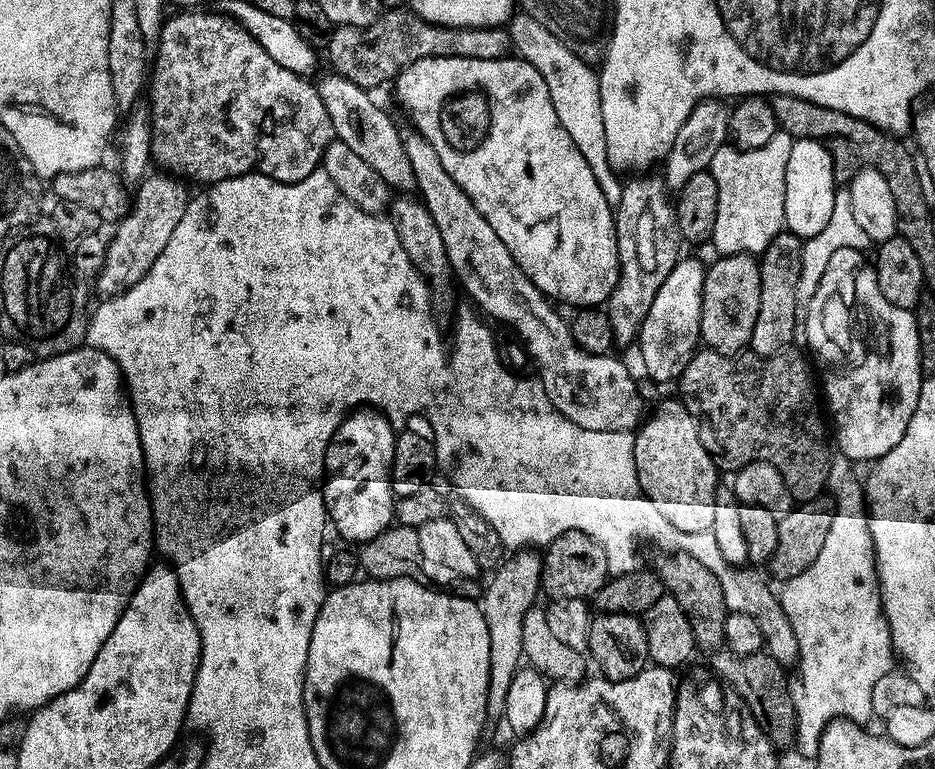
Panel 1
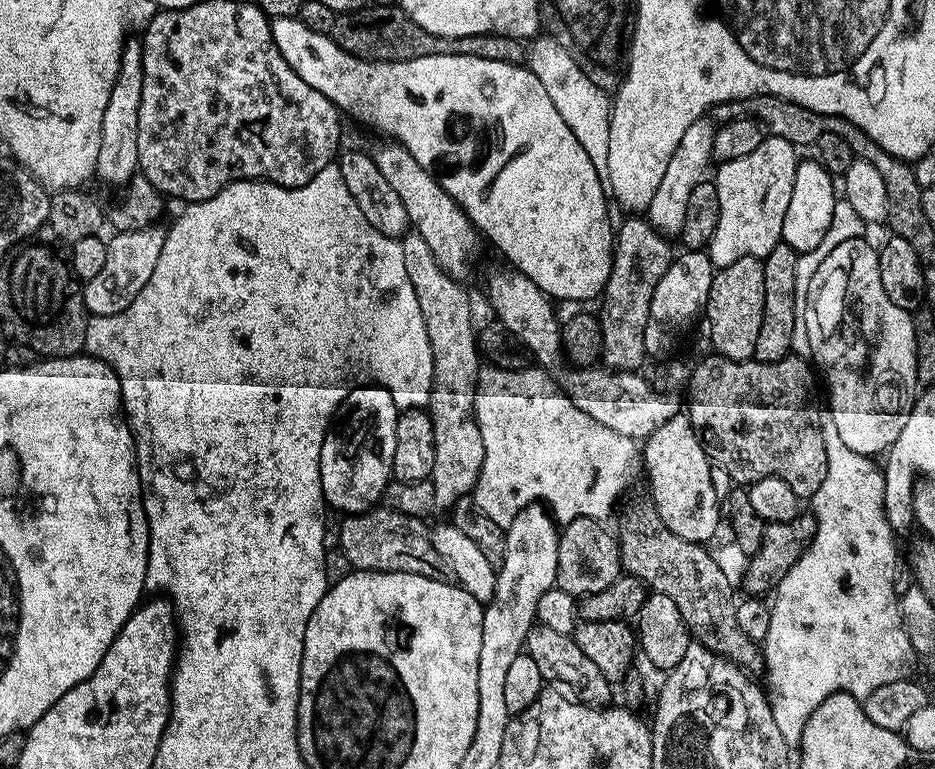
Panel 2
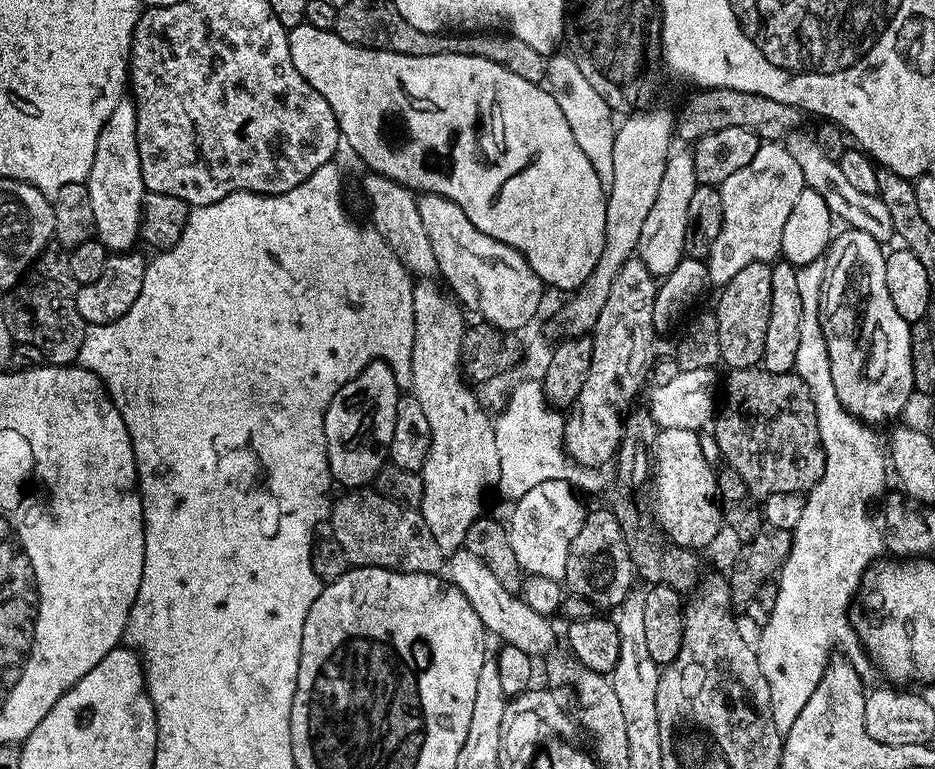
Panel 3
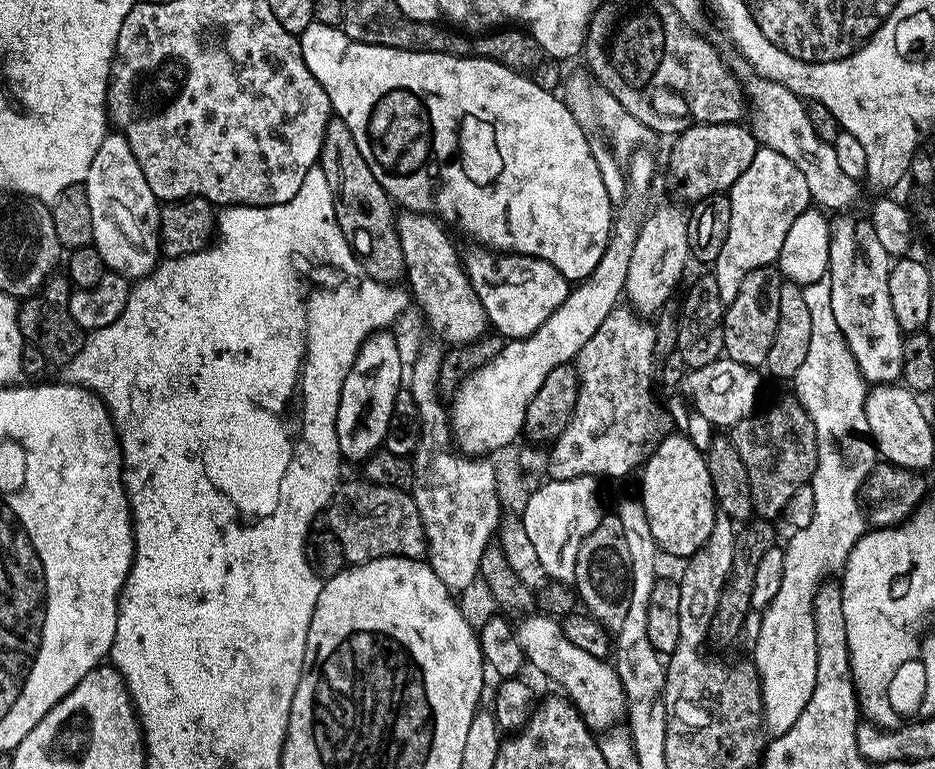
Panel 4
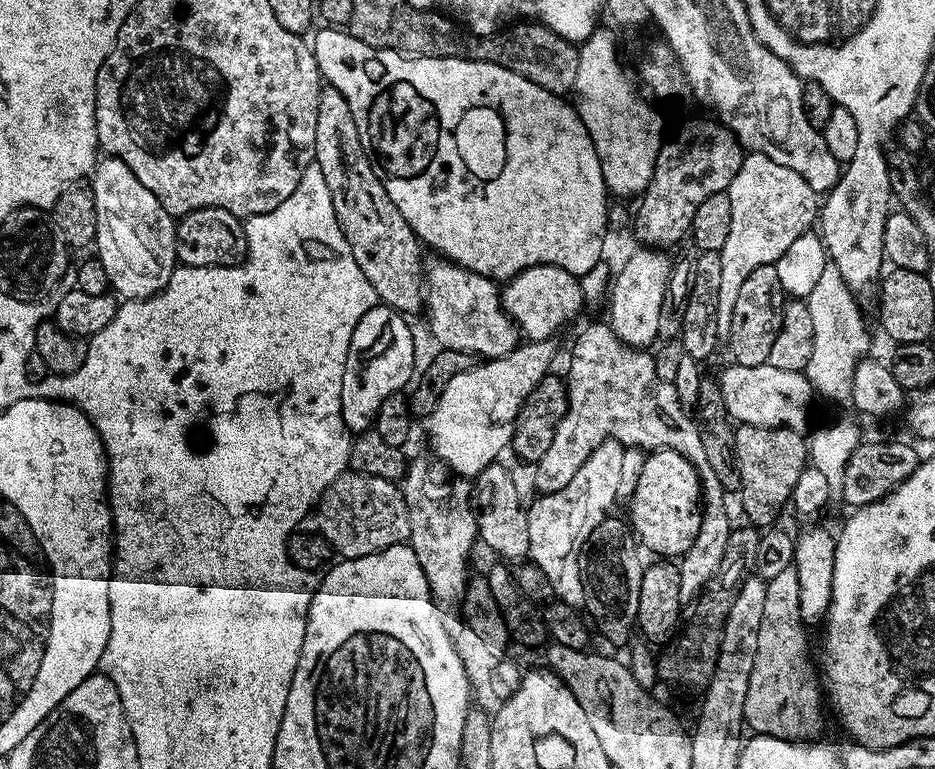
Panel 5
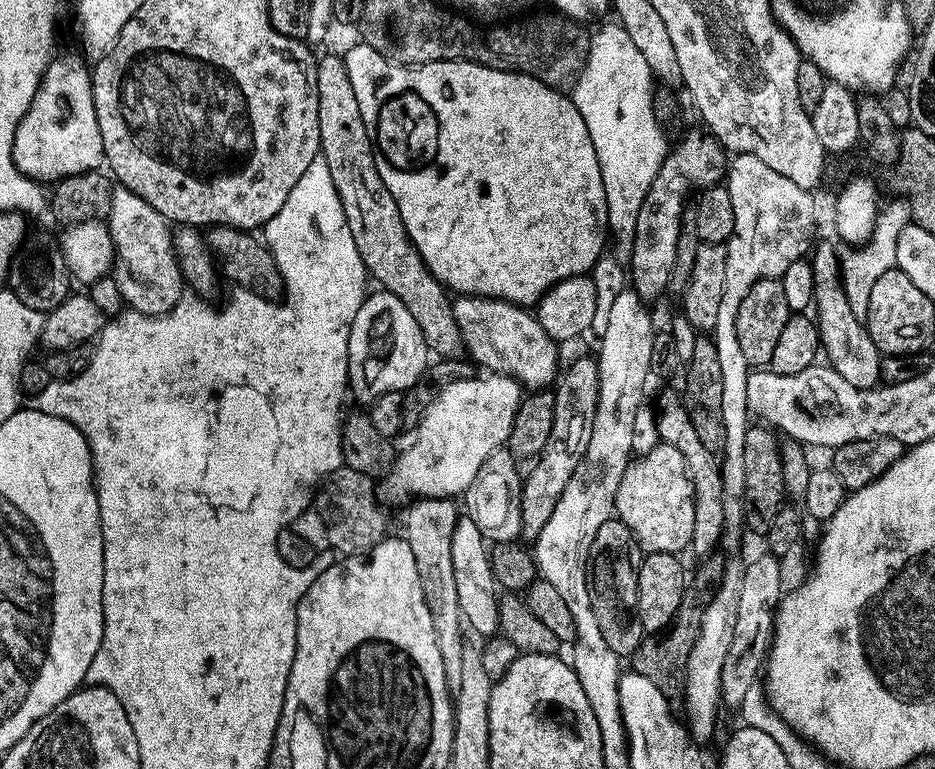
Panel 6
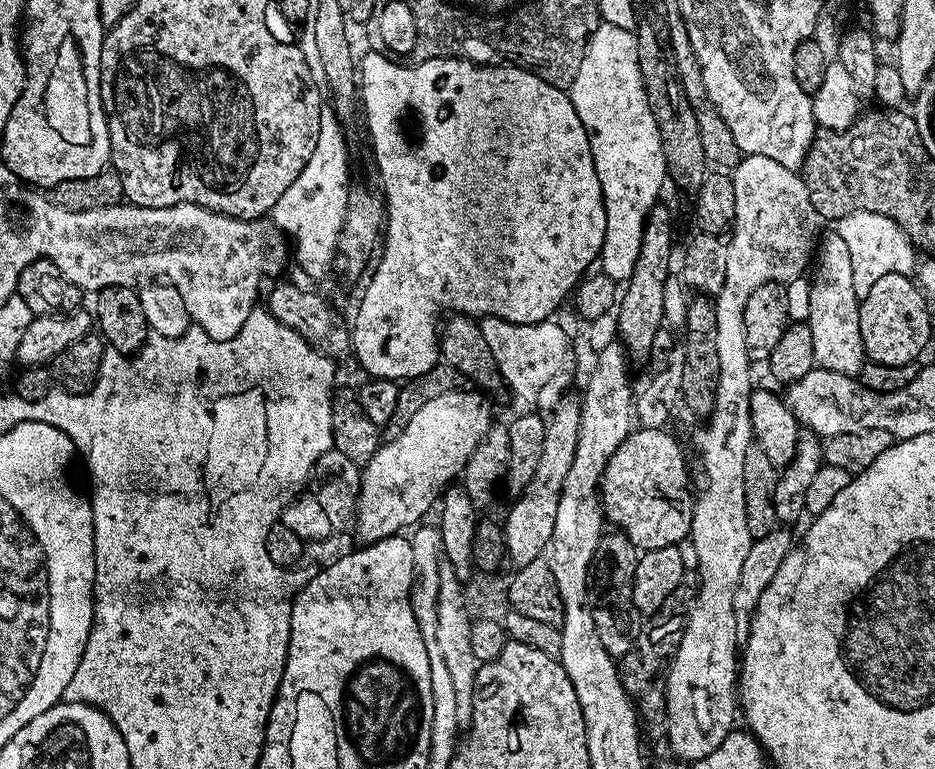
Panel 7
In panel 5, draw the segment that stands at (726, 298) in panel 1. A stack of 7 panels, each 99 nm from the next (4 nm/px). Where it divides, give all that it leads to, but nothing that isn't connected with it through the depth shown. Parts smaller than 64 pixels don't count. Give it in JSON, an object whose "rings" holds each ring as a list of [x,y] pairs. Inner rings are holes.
{"rings":[[[775,264],[758,266],[758,270],[754,270],[746,282],[742,282],[742,290],[738,290],[738,302],[734,302],[730,330],[726,334],[726,348],[728,344],[732,351],[731,359],[735,363],[742,366],[762,366],[768,363],[774,338],[778,338],[778,330],[782,330],[785,303],[786,293]]]}

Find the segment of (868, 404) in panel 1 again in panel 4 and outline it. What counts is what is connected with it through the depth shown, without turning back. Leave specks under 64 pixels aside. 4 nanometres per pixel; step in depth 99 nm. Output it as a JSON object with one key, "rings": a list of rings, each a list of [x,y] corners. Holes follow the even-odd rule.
{"rings":[[[852,214],[841,215],[844,216],[841,220],[833,219],[830,224],[832,237],[826,277],[830,286],[830,310],[834,312],[834,322],[838,324],[838,330],[865,381],[872,386],[891,384],[900,380],[904,336],[894,318],[894,306],[890,306],[890,257],[886,250],[882,250],[882,242],[878,242],[878,234],[874,234],[871,223],[856,224],[855,218],[848,215]]]}

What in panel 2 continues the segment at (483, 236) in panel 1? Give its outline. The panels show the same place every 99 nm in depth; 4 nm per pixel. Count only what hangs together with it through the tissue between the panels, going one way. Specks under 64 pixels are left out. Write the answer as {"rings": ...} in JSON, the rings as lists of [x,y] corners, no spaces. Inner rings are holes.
{"rings":[[[508,270],[503,276],[500,272],[492,272],[488,276],[488,300],[496,311],[495,319],[519,338],[520,343],[530,353],[537,365],[551,374],[560,385],[561,392],[582,410],[582,414],[590,414],[594,422],[606,426],[610,430],[622,434],[626,438],[643,442],[647,440],[662,422],[670,422],[682,408],[682,404],[668,392],[657,390],[648,385],[640,374],[632,370],[609,371],[604,366],[577,368],[566,366],[566,357],[560,347],[561,321],[556,320],[553,301],[530,278],[520,272]]]}

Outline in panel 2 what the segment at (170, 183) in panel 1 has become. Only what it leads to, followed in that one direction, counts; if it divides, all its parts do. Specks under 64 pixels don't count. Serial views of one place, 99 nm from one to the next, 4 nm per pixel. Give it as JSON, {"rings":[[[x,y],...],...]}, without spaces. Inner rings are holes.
{"rings":[[[151,226],[133,232],[116,232],[113,240],[107,241],[106,262],[102,271],[83,285],[84,305],[89,314],[122,314],[122,310],[126,310],[126,306],[130,306],[130,302],[142,294],[142,286],[150,282],[150,274],[154,274],[154,266],[158,266],[158,254],[162,254],[165,235],[163,227]]]}

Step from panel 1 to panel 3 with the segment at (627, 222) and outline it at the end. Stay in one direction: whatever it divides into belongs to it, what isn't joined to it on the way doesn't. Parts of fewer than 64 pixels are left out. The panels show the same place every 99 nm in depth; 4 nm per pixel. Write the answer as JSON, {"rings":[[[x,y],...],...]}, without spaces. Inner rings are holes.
{"rings":[[[638,258],[628,260],[618,270],[614,286],[610,286],[610,298],[606,298],[606,306],[602,306],[602,314],[598,314],[596,327],[590,333],[592,357],[586,386],[582,386],[582,394],[578,394],[564,421],[564,450],[569,460],[578,465],[599,469],[619,450],[624,415],[649,379],[654,361],[652,347],[658,339],[654,326],[657,287],[657,277]]]}

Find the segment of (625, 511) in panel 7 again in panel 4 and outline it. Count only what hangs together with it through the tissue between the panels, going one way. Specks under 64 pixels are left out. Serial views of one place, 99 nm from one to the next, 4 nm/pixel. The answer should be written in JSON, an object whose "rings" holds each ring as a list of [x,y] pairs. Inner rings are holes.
{"rings":[[[669,434],[651,449],[650,455],[642,465],[644,477],[640,480],[638,499],[643,504],[650,533],[661,553],[669,552],[672,556],[687,558],[703,546],[706,538],[714,530],[714,522],[718,515],[716,495],[710,482],[710,470],[705,453],[695,448],[683,434]]]}

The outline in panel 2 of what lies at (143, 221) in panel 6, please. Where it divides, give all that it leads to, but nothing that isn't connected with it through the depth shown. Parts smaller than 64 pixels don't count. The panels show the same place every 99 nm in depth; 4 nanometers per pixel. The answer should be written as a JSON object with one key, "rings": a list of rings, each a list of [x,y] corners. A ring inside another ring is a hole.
{"rings":[[[125,39],[124,49],[120,55],[118,74],[110,90],[110,102],[106,114],[102,117],[102,146],[98,146],[96,176],[108,184],[124,186],[132,176],[137,175],[138,162],[138,106],[142,102],[142,54],[144,45],[139,39]]]}

